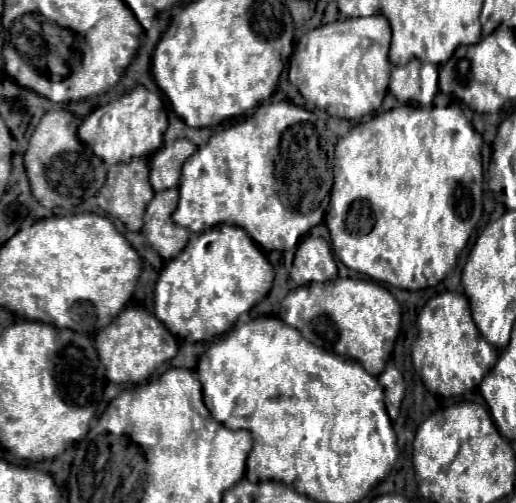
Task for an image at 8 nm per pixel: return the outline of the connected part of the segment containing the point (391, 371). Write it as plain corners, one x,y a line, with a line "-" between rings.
390,365
378,379
380,379
380,383
382,383
388,399
390,399
394,405
398,405
400,399
404,397
404,379
402,379
402,373
400,373
396,367

